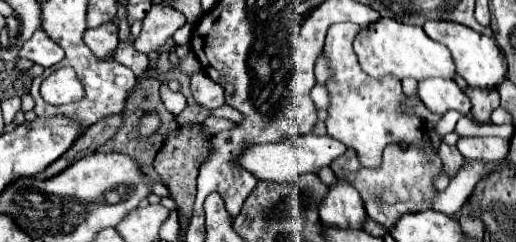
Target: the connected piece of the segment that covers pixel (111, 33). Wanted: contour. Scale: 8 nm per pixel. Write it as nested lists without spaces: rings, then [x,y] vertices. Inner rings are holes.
[[[105,23],[105,27],[85,31],[85,43],[95,53],[97,59],[109,61],[109,55],[113,55],[117,45],[119,45],[117,25],[115,23]]]

